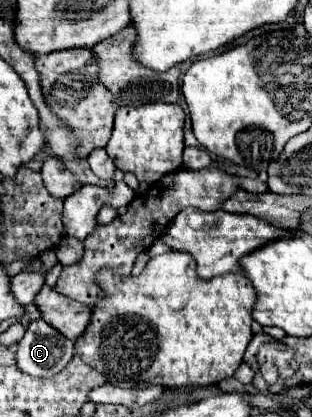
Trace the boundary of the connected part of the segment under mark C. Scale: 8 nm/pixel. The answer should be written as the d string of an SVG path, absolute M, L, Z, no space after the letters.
M44 319L32 321L16 347L16 365L34 377L60 373L74 357L74 341L60 335Z

